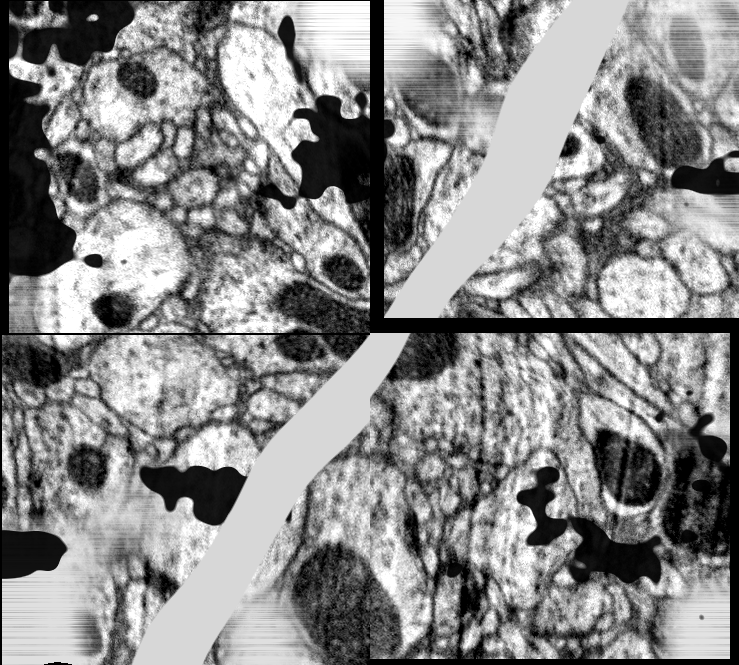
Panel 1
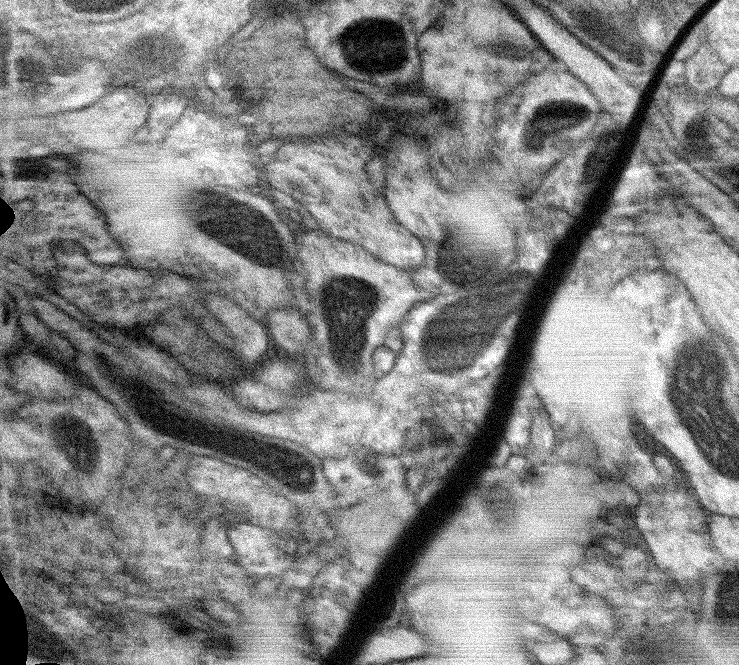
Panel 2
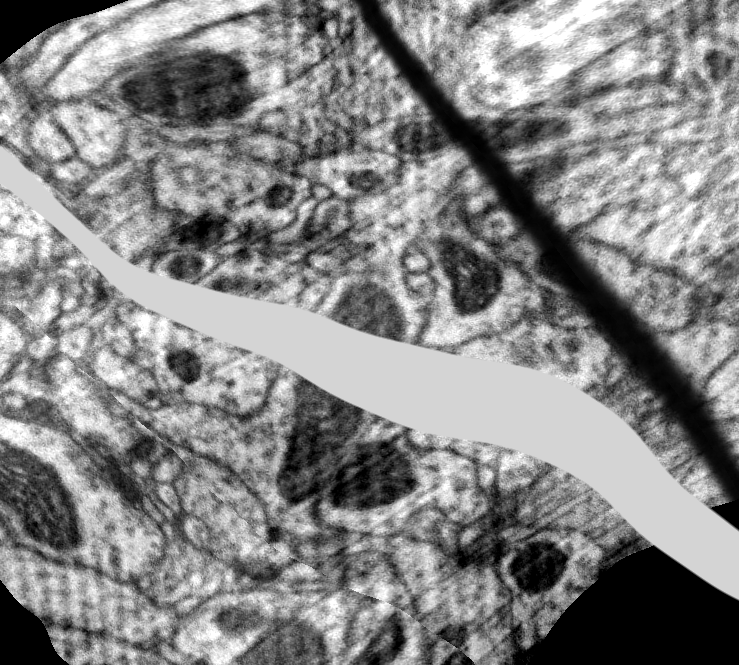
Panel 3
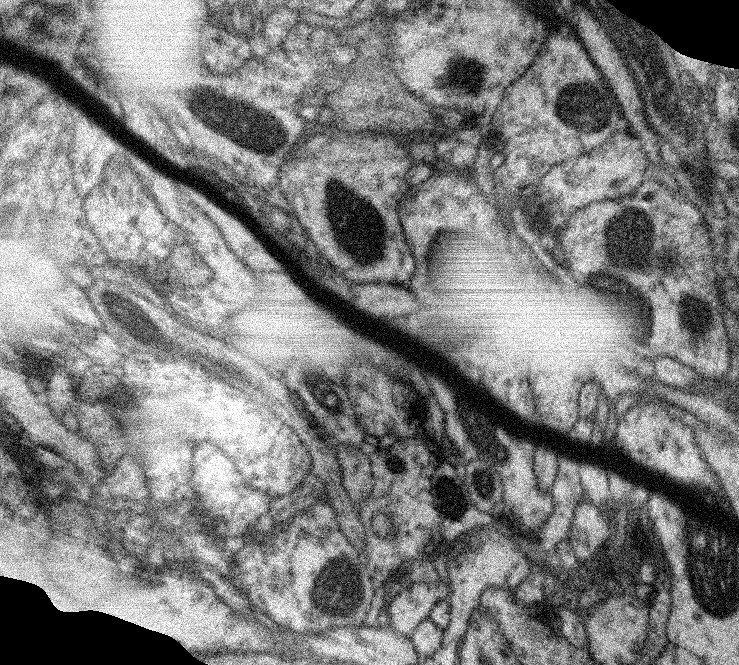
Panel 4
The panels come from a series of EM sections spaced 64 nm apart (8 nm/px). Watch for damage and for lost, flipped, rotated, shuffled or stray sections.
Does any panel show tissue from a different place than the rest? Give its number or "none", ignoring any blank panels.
1

